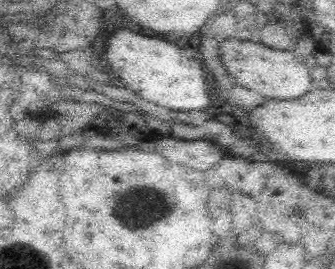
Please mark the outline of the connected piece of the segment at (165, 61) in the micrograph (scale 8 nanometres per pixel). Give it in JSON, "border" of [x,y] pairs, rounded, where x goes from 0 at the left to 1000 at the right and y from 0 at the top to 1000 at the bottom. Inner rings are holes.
{"border":[[[349,115],[337,123],[337,138],[319,160],[319,253],[328,271],[340,271],[364,305],[376,312],[379,331],[397,331],[415,361],[469,383],[481,398],[499,398],[504,413],[612,413],[636,390],[636,361],[630,361],[630,316],[612,294],[612,264],[600,249],[594,227],[558,219],[540,182],[516,160],[499,160],[487,145],[463,145],[463,138],[421,138],[397,115]]]}

